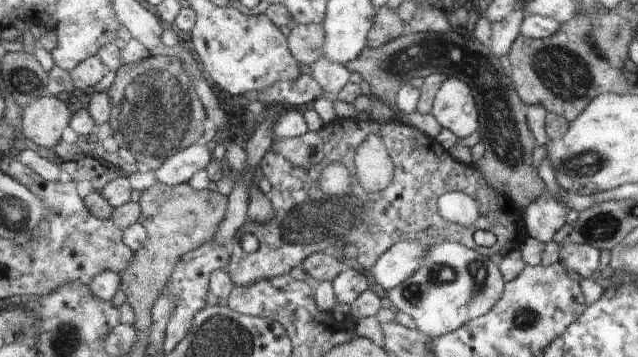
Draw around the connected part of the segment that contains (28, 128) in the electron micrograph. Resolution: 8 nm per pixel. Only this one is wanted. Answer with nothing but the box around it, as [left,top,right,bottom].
[21,95,72,148]

